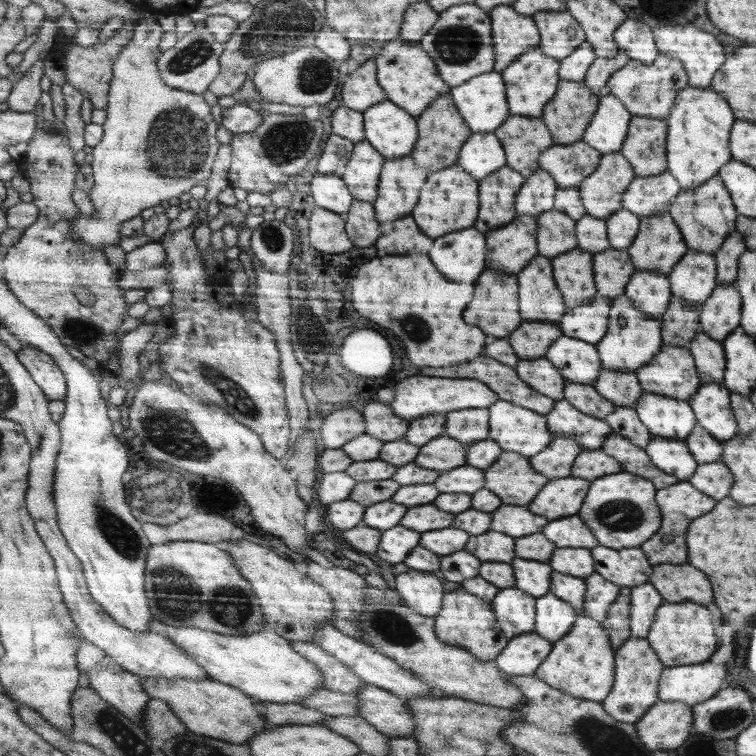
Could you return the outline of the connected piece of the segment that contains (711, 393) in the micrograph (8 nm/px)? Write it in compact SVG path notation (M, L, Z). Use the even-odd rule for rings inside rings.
M718 382L702 383L697 394L688 398L697 417L697 424L720 442L730 441L737 434L730 390Z

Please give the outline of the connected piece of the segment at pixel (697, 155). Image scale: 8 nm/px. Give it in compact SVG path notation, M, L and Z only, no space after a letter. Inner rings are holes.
M688 86L686 89L682 89L676 96L674 108L670 110L666 121L669 122L669 174L676 178L683 190L694 190L701 186L702 182L710 181L710 178L718 175L722 166L733 160L730 150L728 150L728 134L734 124L732 108L726 99L722 98L722 94L718 94L711 87L692 88L692 86Z

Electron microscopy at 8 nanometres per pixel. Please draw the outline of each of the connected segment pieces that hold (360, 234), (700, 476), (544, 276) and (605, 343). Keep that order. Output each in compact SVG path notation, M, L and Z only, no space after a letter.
M354 200L350 211L343 215L346 234L358 248L366 248L380 238L376 208L370 202Z
M716 460L710 464L698 464L688 482L700 492L706 492L710 498L720 500L726 498L732 488L732 473L722 460Z
M538 255L518 273L522 319L560 326L568 307L562 298L562 290L557 287L552 260Z
M620 294L610 302L612 309L609 315L609 332L595 345L601 368L616 372L635 372L660 352L660 321L652 320L650 316L646 316L646 312L636 310L626 294Z

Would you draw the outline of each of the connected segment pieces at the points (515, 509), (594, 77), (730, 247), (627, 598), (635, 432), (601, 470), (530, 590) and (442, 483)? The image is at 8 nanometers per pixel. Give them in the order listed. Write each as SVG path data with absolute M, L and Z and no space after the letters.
M500 506L496 512L492 512L492 524L490 530L498 530L504 534L510 534L512 538L528 536L540 532L548 522L536 514L532 514L526 508L520 506Z
M619 50L614 58L598 58L594 59L594 62L590 64L588 72L583 80L586 86L590 87L598 98L608 96L610 94L610 88L608 88L608 80L610 76L620 70L622 66L626 66L630 58L626 56L624 50Z
M737 231L732 232L725 238L720 250L715 252L718 260L717 282L723 284L734 284L737 278L738 263L740 256L746 252L744 237Z
M632 587L619 589L618 598L612 603L608 609L607 618L601 623L614 650L621 648L622 644L631 638L629 634L631 590Z
M615 406L614 412L604 420L610 425L612 433L625 435L632 444L644 449L649 445L652 434L630 406Z
M590 450L590 452L582 452L582 458L578 458L578 462L574 462L572 476L596 480L604 474L616 474L616 472L620 472L620 462L606 456L602 450Z
M522 560L512 562L514 575L517 578L515 587L526 594L538 598L550 592L551 576L554 570L550 570L548 562L540 564L534 560Z
M458 466L440 474L434 482L440 492L466 492L474 494L484 486L484 469Z

